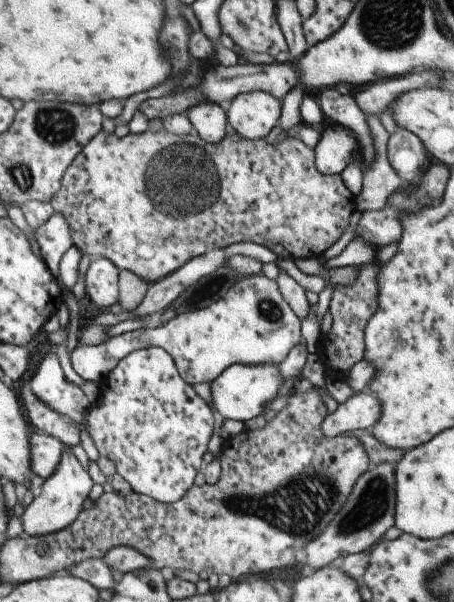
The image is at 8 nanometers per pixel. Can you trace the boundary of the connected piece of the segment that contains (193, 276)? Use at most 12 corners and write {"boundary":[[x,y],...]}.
{"boundary":[[218,249],[154,282],[129,319],[162,313],[202,277],[225,266]]}

